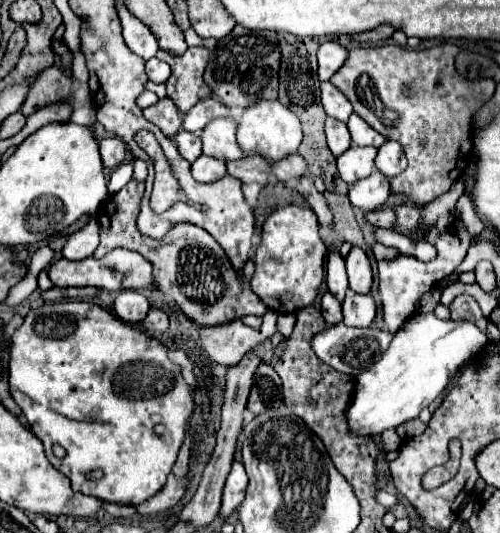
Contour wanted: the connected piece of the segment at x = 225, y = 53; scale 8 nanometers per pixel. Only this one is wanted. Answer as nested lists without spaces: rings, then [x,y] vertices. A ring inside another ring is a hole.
[[[235,27],[225,39],[217,41],[215,49],[209,55],[205,69],[205,83],[225,107],[249,107],[261,99],[277,99],[277,79],[279,79],[279,45],[271,35],[245,31]]]

